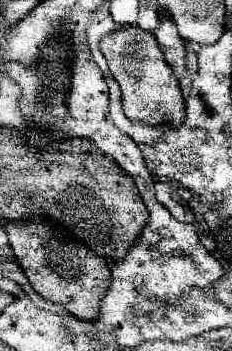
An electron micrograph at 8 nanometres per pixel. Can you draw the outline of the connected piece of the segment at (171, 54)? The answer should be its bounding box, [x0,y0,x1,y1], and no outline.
[155,16,187,80]

